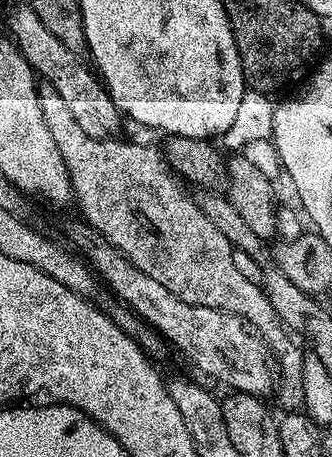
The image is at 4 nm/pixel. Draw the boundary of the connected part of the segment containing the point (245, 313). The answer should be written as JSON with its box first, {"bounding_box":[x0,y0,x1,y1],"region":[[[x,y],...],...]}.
{"bounding_box":[38,83,303,409],"region":[[[39,83],[38,97],[42,99],[40,110],[44,110],[44,122],[52,130],[52,142],[56,142],[56,150],[60,150],[60,158],[64,158],[70,175],[73,199],[76,204],[78,200],[86,215],[85,223],[98,229],[113,248],[120,249],[145,276],[156,278],[164,290],[172,290],[176,298],[189,304],[219,308],[246,321],[274,354],[280,377],[276,397],[283,409],[301,409],[303,350],[297,348],[295,337],[283,328],[261,287],[236,270],[236,262],[232,262],[235,248],[204,218],[204,210],[200,210],[189,191],[185,192],[183,181],[171,172],[165,155],[159,149],[157,152],[146,144],[129,144],[123,138],[97,140],[84,134],[76,126],[76,118],[72,118],[68,106],[64,106],[64,98],[56,94],[56,86]]]}

